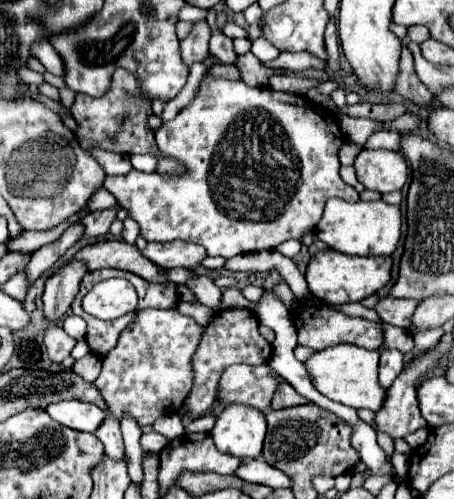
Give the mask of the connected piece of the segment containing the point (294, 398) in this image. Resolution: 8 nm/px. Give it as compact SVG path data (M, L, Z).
M287 381L279 383L279 389L275 391L275 397L271 401L273 409L285 409L291 405L303 405L303 401L307 401L305 397L299 397L299 393L295 393L295 389L291 389L291 385L287 385Z

